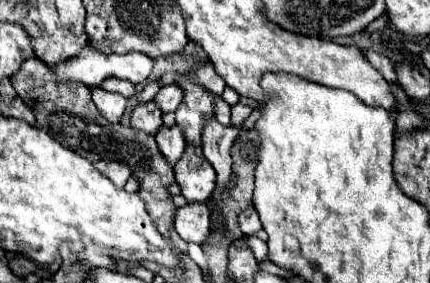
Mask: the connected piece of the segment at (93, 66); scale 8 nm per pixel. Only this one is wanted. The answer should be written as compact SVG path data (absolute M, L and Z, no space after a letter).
M87 43L87 45L79 51L79 55L69 57L67 61L63 61L63 63L59 63L59 65L53 65L53 67L49 67L49 69L51 69L55 81L79 81L79 83L83 83L83 85L87 85L87 87L99 87L99 85L101 85L105 79L109 79L109 77L127 79L127 81L131 81L131 83L135 83L135 85L137 85L137 83L143 83L143 81L149 77L151 67L153 67L153 59L147 57L145 53L125 53L125 55L111 53L111 55L107 55L107 53L99 53L91 43Z

